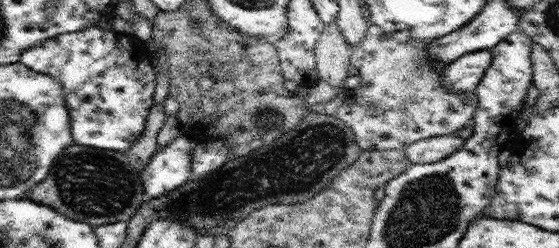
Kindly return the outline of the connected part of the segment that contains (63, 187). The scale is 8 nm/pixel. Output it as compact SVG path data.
M76 143L67 147L51 165L51 171L29 193L33 201L55 209L65 218L87 223L93 228L105 224L128 222L146 200L140 172L131 165L123 151L111 151Z

